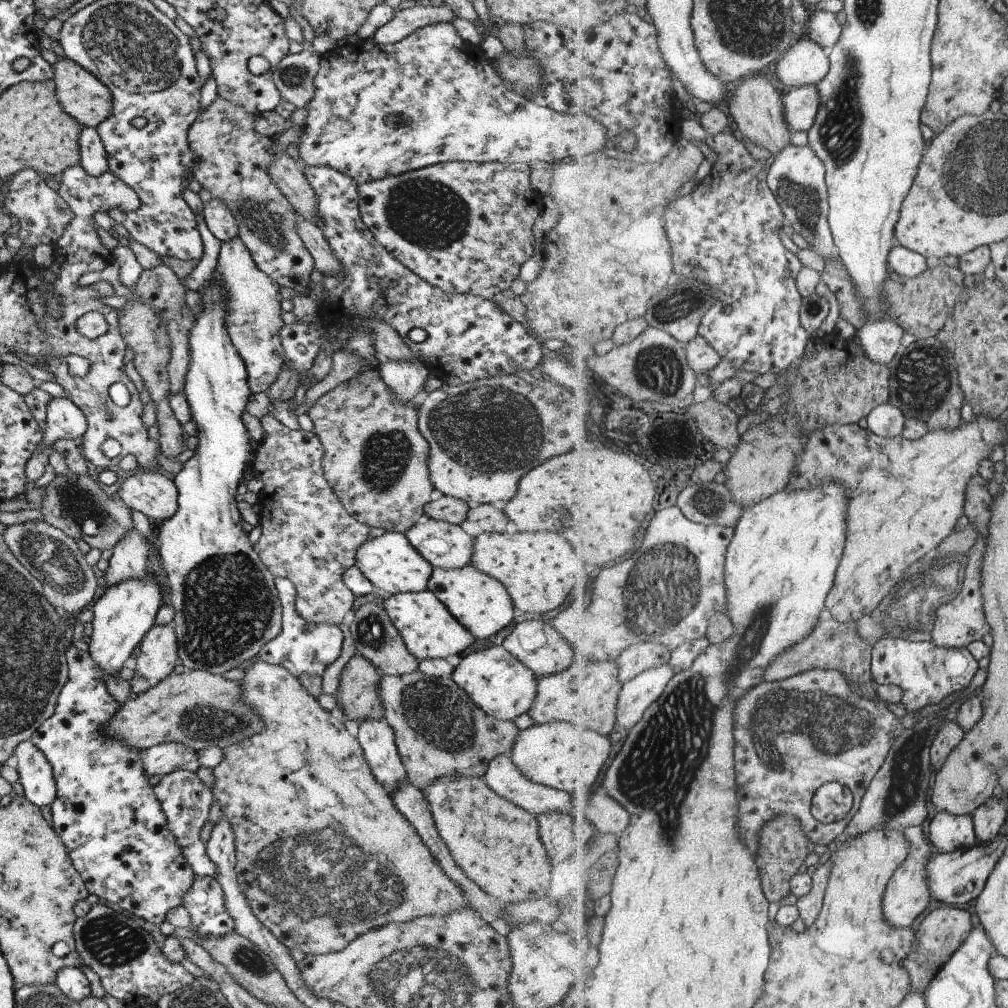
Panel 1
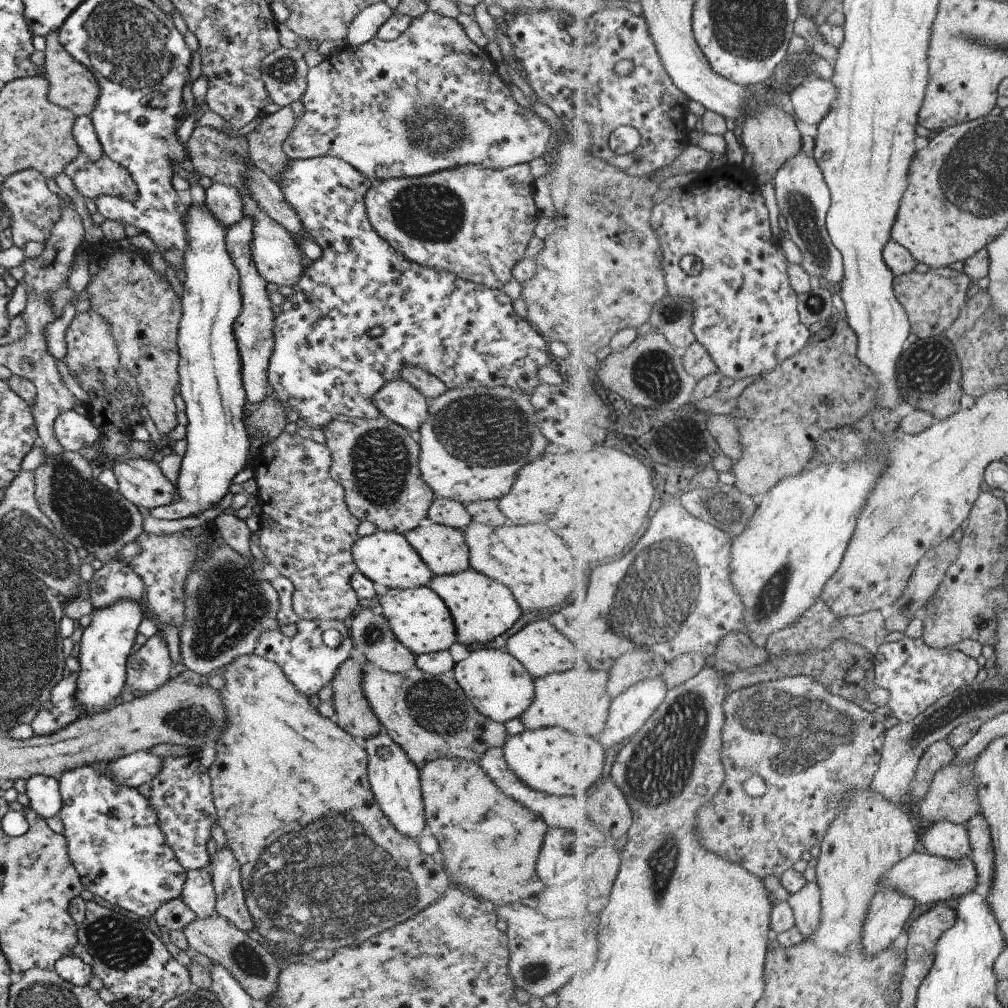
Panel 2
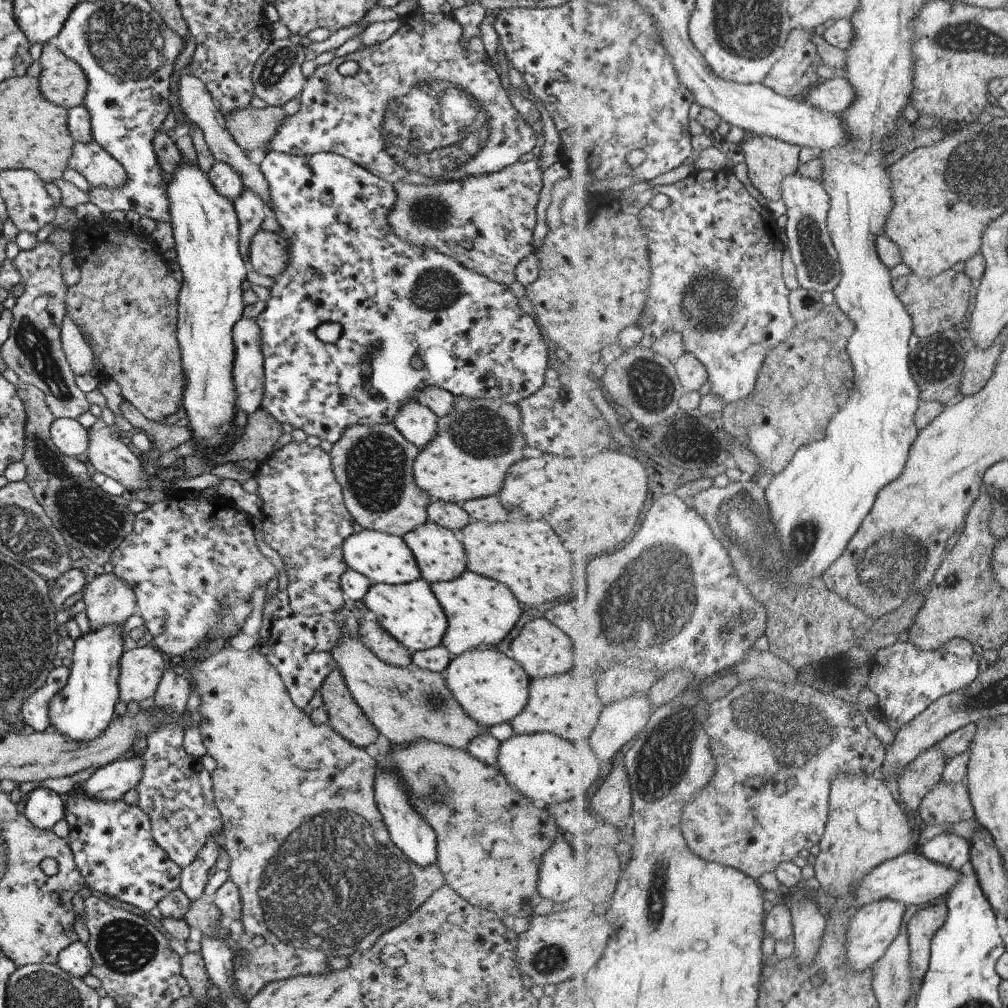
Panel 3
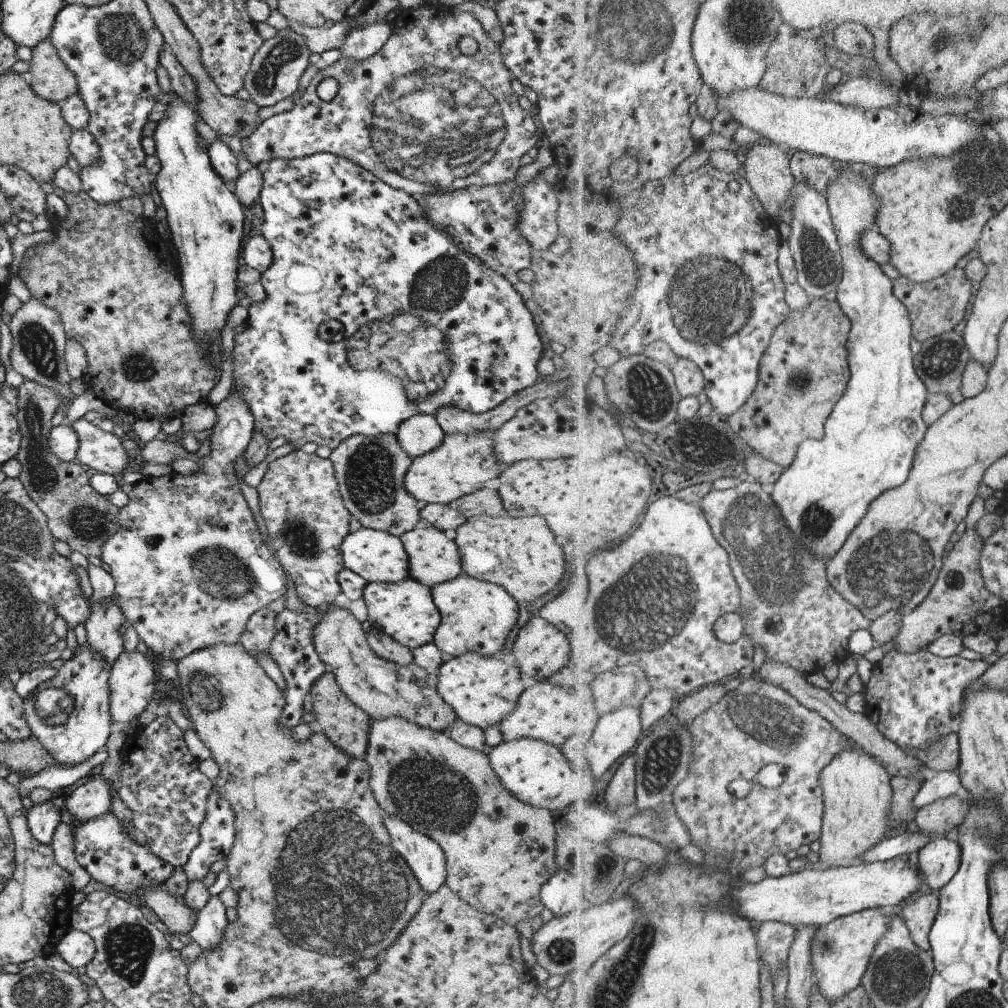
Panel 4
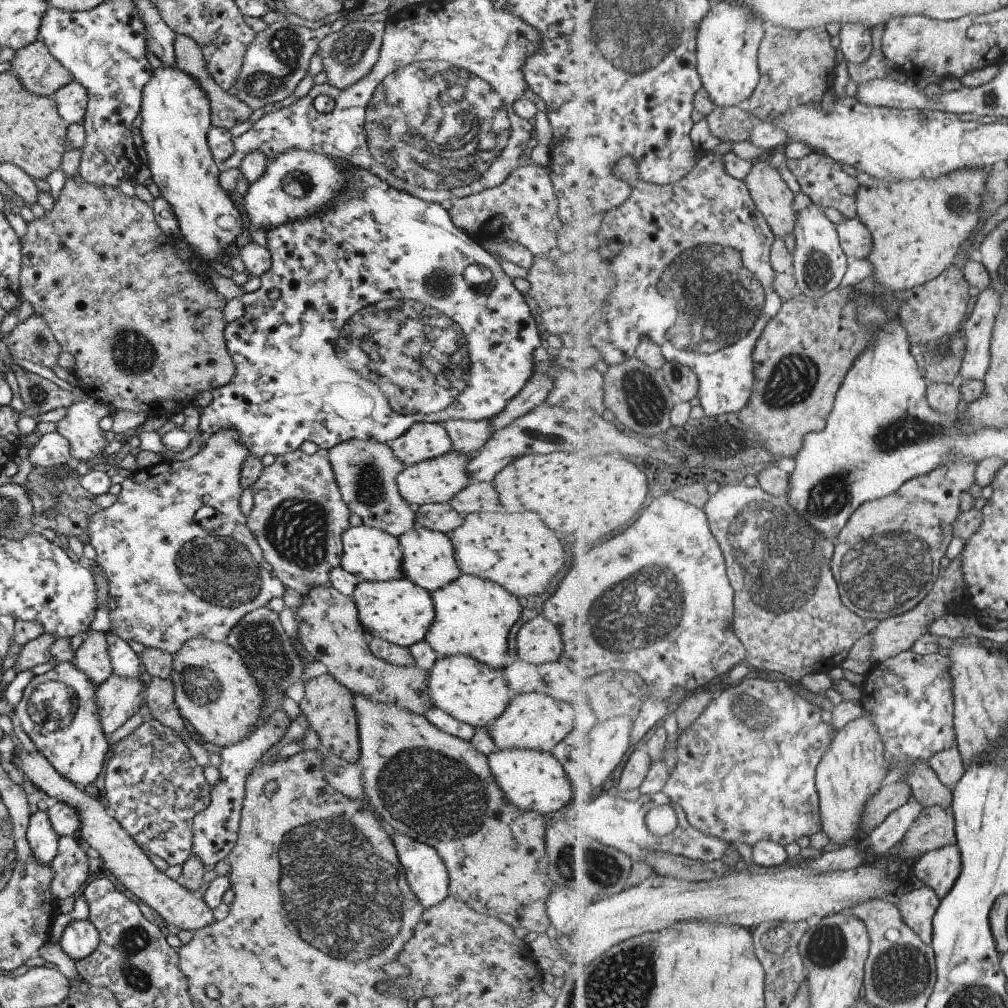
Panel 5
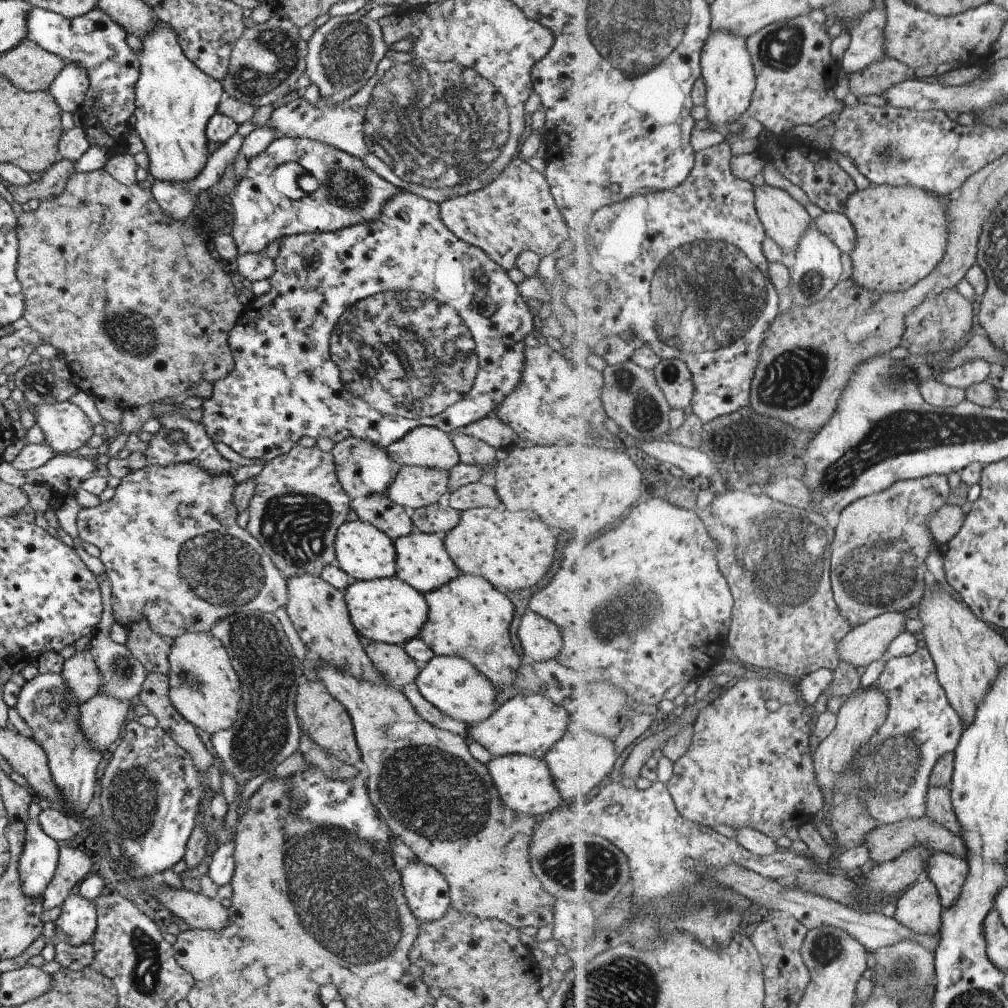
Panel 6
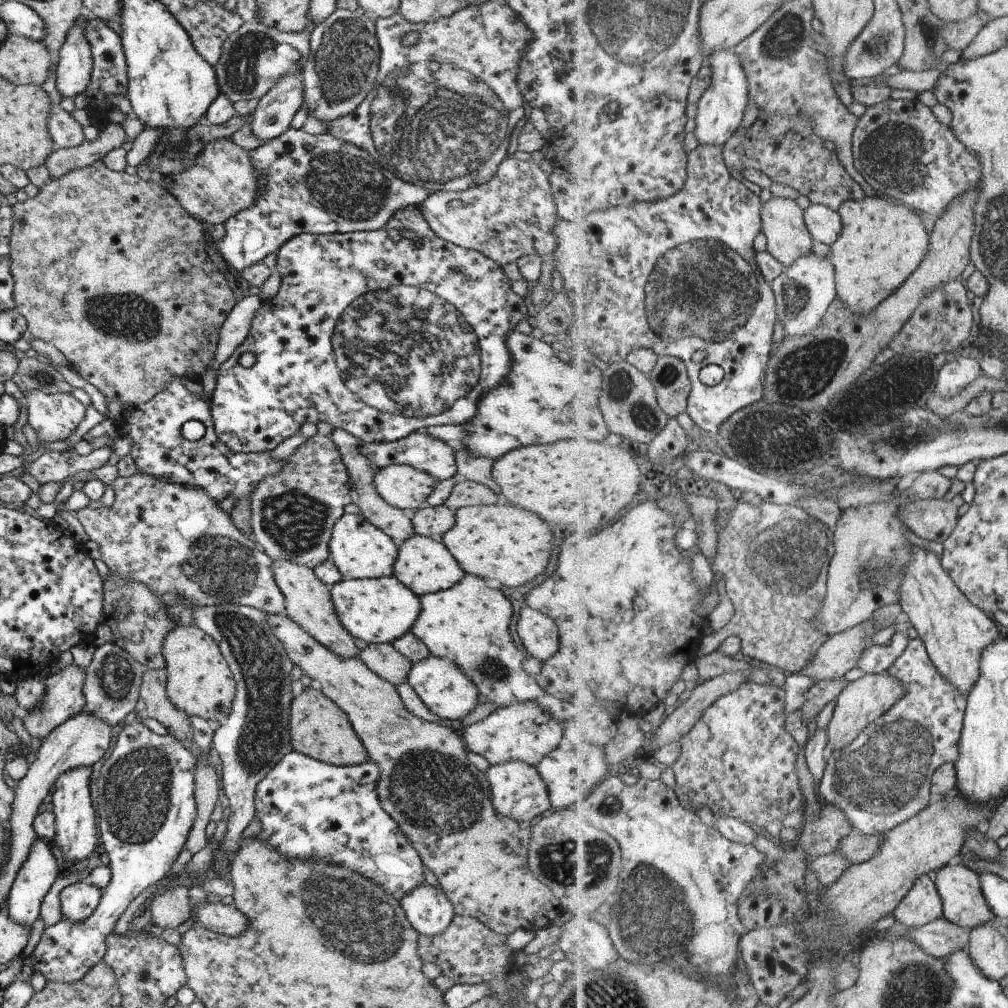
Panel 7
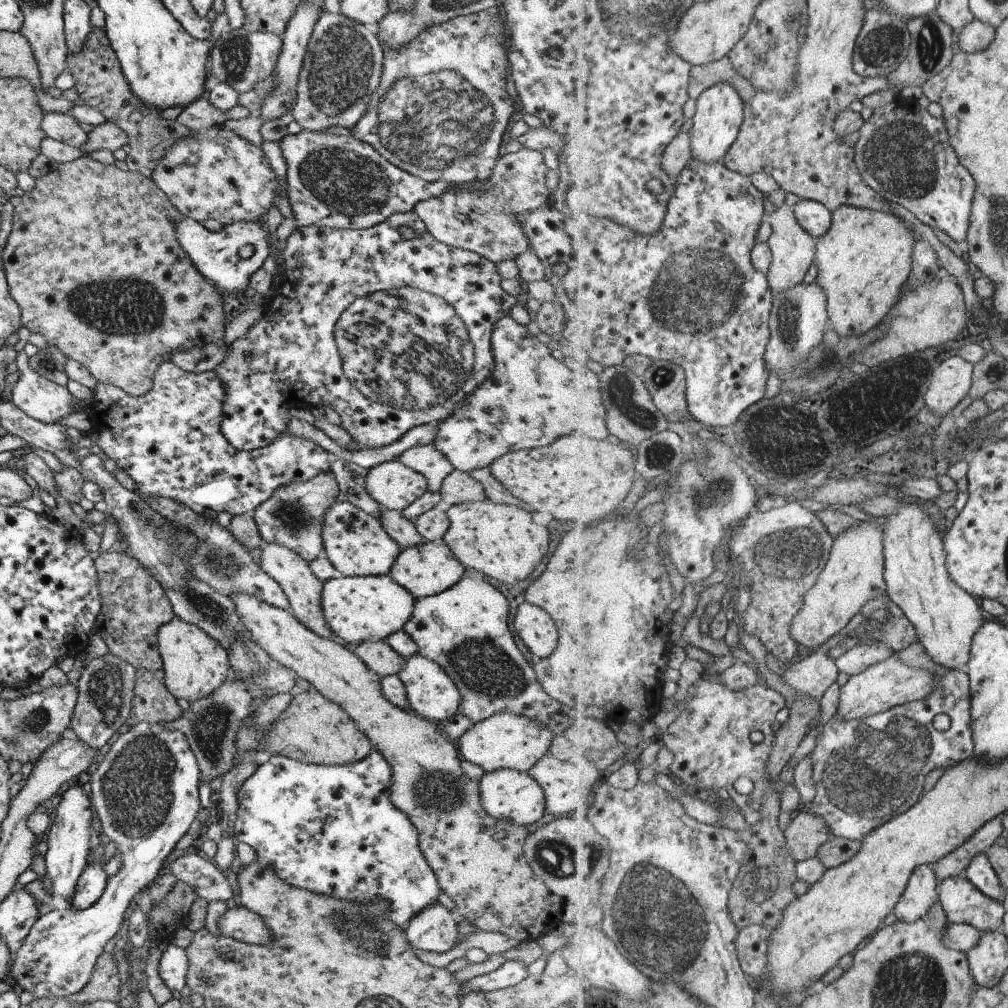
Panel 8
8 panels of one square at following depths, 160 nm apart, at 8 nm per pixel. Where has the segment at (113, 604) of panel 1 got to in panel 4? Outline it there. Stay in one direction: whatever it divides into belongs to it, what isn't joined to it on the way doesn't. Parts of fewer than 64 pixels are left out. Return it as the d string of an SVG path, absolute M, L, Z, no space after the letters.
M87 644L77 645L76 649L68 660L58 669L57 674L51 679L43 682L43 686L37 687L31 692L30 697L22 699L24 717L26 718L28 727L30 728L30 734L33 738L39 740L42 747L56 760L59 766L72 767L73 765L83 762L86 758L89 758L93 753L99 752L101 748L104 748L105 740L109 736L109 724L110 712L109 712L109 687L108 687L108 676L109 676L110 664L95 651L92 651Z

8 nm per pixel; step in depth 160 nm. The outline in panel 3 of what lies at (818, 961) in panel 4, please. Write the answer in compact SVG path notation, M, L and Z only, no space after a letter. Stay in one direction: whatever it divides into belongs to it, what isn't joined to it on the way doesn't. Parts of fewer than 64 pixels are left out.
M883 899L863 905L850 920L848 929L848 965L852 971L862 971L875 965L887 952L887 949L895 942L901 931L901 924L907 912L904 902Z

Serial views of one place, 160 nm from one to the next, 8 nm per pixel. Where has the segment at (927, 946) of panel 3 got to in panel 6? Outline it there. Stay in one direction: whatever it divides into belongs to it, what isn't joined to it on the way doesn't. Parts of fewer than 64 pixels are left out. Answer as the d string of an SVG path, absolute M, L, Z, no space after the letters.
M922 878L898 898L895 917L920 935L935 935L942 927L944 910L937 885Z

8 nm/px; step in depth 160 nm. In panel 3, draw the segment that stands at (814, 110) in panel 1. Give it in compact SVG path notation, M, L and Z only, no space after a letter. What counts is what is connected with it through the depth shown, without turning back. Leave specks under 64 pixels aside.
M842 75L823 79L810 88L802 97L810 105L821 111L835 113L845 110L854 101L854 88Z

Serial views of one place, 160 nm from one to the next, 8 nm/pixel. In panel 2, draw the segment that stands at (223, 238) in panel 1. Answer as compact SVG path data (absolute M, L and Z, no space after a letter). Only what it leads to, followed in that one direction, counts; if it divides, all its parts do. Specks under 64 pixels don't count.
M213 183L209 186L205 190L204 206L226 230L244 218L239 194L229 185Z

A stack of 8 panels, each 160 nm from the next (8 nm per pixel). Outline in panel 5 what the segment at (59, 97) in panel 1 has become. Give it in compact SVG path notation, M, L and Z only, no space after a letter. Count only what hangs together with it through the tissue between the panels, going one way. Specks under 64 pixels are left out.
M36 40L23 48L17 49L14 58L10 60L10 65L11 72L20 80L23 88L34 95L53 96L59 87L72 81L71 73L51 56L42 40Z

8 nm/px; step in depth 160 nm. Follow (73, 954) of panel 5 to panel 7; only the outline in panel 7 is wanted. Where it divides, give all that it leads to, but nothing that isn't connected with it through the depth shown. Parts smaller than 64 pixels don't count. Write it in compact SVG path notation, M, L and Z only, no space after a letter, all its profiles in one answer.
M81 880L70 884L59 892L61 918L80 923L95 910L101 890Z

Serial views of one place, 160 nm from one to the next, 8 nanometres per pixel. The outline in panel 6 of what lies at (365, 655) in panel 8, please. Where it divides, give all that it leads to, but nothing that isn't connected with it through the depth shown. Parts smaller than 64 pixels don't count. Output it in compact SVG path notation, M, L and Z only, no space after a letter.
M373 641L364 643L366 655L375 665L376 671L380 672L385 684L401 690L402 687L414 682L420 670L401 646Z

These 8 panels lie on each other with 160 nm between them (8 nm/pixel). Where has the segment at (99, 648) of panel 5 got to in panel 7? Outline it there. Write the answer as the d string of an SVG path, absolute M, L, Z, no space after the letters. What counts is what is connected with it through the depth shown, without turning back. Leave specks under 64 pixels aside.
M68 665L63 669L45 676L44 695L35 709L27 711L26 717L23 718L23 726L30 736L37 736L42 739L49 734L58 724L65 722L71 716L83 711L84 698L82 686L84 683L85 671L76 665Z

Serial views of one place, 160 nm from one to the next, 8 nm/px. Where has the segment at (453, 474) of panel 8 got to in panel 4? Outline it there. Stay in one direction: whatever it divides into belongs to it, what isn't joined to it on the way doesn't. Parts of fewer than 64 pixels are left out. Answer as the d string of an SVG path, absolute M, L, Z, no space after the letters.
M483 488L449 503L468 519L472 516L503 517L507 514L496 490Z

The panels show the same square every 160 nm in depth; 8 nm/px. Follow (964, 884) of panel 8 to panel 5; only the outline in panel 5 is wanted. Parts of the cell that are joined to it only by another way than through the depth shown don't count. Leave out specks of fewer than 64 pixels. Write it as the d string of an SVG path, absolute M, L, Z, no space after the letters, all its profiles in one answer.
M958 844L926 852L914 866L914 874L931 887L942 901L962 875L962 852Z

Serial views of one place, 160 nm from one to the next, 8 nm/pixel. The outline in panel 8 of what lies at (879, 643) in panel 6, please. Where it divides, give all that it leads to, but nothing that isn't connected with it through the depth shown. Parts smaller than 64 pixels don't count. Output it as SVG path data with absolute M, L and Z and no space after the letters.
M825 645L814 651L805 652L783 672L785 680L803 694L821 698L825 690L837 682L839 667L836 660L827 654Z

